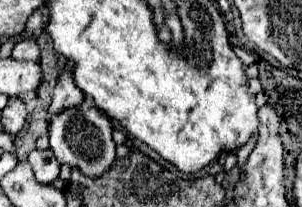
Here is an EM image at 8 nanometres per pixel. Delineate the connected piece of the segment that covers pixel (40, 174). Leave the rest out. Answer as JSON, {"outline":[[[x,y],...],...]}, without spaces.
{"outline":[[[46,149],[46,151],[32,151],[28,155],[28,163],[32,165],[34,169],[34,175],[36,179],[42,183],[42,185],[50,185],[58,173],[60,173],[60,163],[56,161],[52,149]]]}

